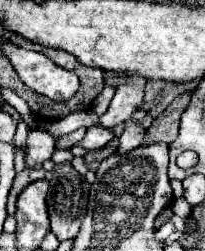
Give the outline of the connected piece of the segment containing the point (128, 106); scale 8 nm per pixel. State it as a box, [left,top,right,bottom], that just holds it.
[101,75,145,127]

